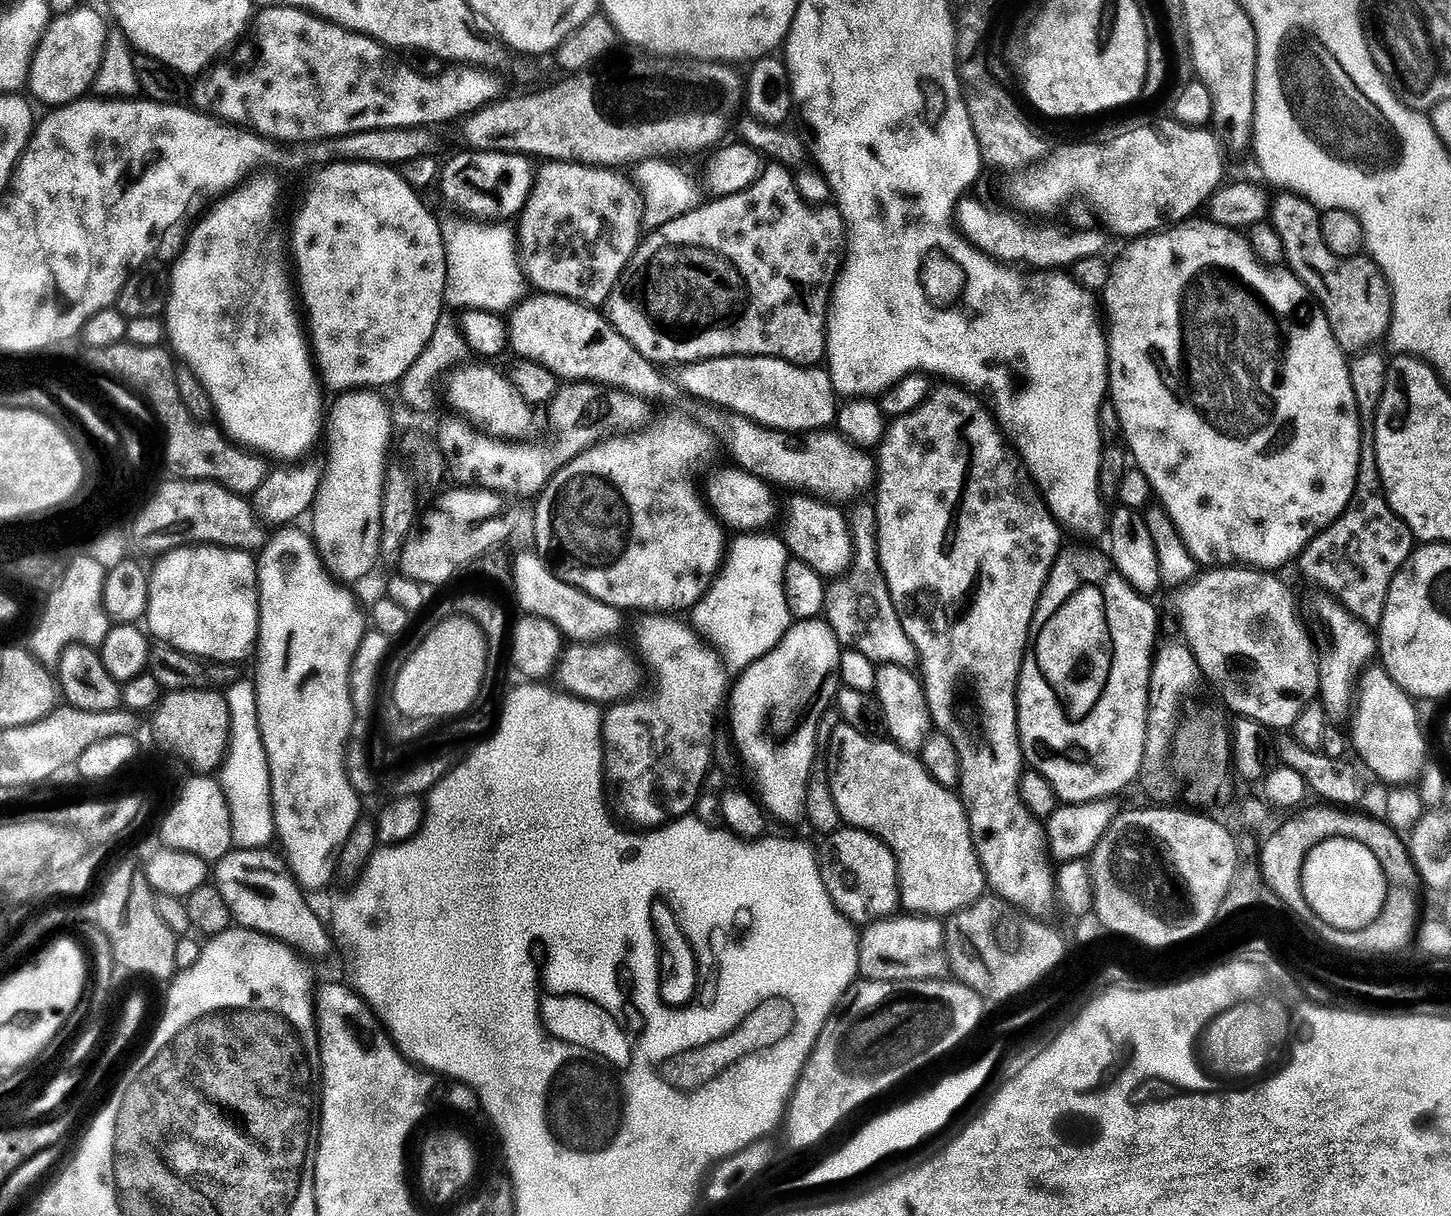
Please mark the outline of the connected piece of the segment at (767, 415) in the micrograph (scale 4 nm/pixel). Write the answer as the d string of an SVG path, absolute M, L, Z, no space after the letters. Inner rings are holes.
M727 356L687 365L681 371L684 373L680 376L680 384L690 395L717 404L718 407L725 408L728 414L745 416L761 428L770 428L773 432L803 434L831 429L836 422L838 396L832 387L832 379L823 371L816 371L820 370L815 367L799 368L797 364L765 356Z

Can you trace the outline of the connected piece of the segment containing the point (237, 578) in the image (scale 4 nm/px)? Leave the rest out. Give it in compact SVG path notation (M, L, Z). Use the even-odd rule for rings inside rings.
M185 546L163 553L148 581L147 631L201 661L243 662L248 651L257 647L260 635L258 564L248 554L223 546Z

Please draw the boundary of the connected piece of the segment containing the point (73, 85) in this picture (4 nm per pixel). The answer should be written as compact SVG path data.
M81 6L51 21L32 54L32 69L28 72L27 87L42 103L63 106L89 95L108 41L110 24L105 20L94 9Z

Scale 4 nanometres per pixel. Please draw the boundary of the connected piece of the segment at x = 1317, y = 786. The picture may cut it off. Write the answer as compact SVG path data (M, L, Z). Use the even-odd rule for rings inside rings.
M1292 742L1284 748L1283 763L1293 768L1304 780L1307 791L1316 796L1321 796L1321 801L1345 810L1363 809L1367 815L1376 818L1385 811L1385 800L1389 789L1375 776L1359 758L1352 760L1339 760L1336 756L1324 756L1323 751L1312 752L1303 748L1299 742ZM1364 807L1364 808L1360 808Z

